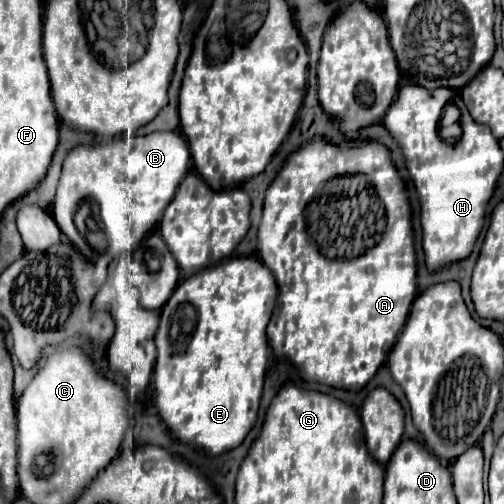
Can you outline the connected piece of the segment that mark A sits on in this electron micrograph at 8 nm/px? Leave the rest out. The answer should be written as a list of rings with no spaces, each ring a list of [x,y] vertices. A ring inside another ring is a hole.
[[[314,138],[300,146],[296,152],[292,152],[286,158],[284,168],[278,172],[278,176],[272,180],[272,184],[266,190],[264,198],[264,216],[258,228],[258,252],[276,278],[278,284],[278,304],[268,324],[268,342],[278,356],[286,356],[298,370],[302,372],[302,378],[308,382],[320,382],[334,388],[346,388],[346,390],[360,390],[366,386],[366,382],[376,374],[376,370],[386,362],[386,356],[390,354],[392,346],[396,344],[396,338],[400,330],[404,328],[404,322],[408,318],[410,306],[416,298],[416,252],[414,252],[414,234],[412,234],[412,222],[410,222],[410,200],[406,194],[406,184],[402,182],[392,158],[390,150],[376,142],[376,140],[364,140],[362,146],[350,146],[342,148],[338,144],[328,142],[326,138]]]

